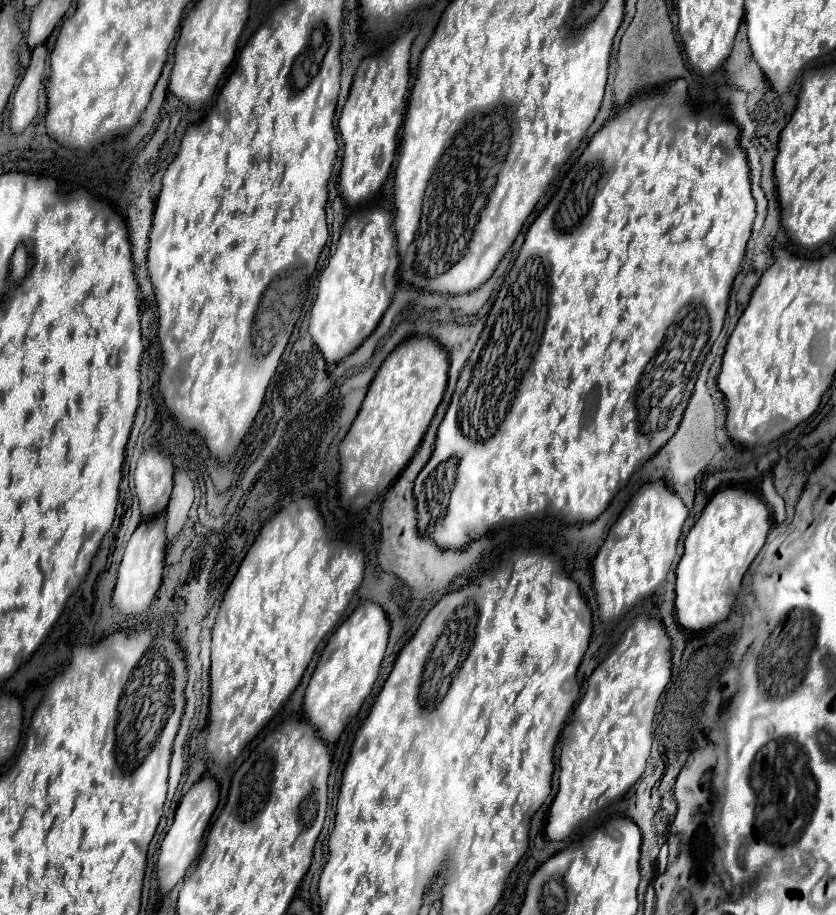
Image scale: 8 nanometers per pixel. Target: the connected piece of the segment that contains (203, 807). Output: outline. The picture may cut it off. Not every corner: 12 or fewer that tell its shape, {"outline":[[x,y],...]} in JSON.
{"outline":[[209,775],[183,795],[159,859],[161,895],[185,877],[219,803]]}

